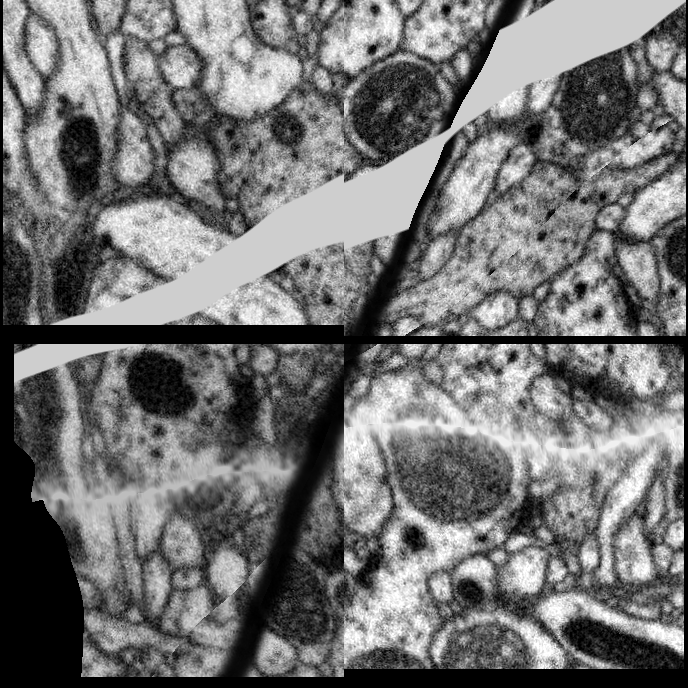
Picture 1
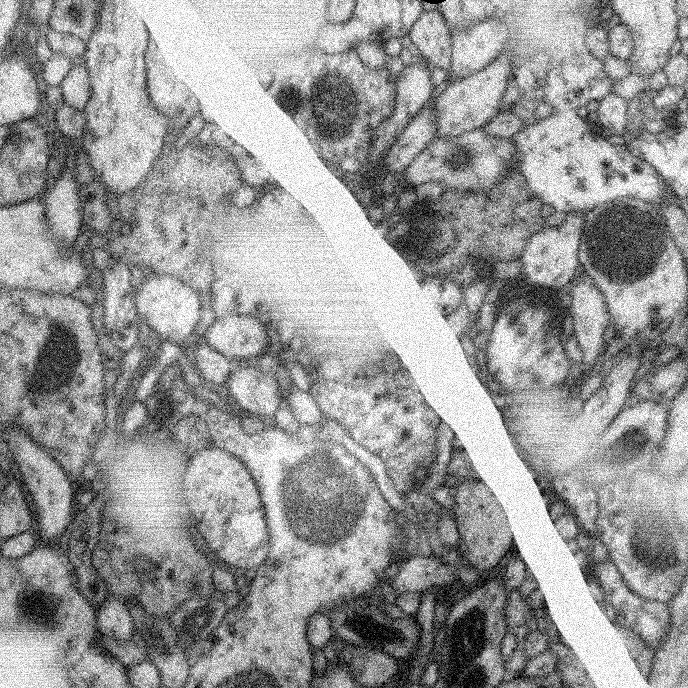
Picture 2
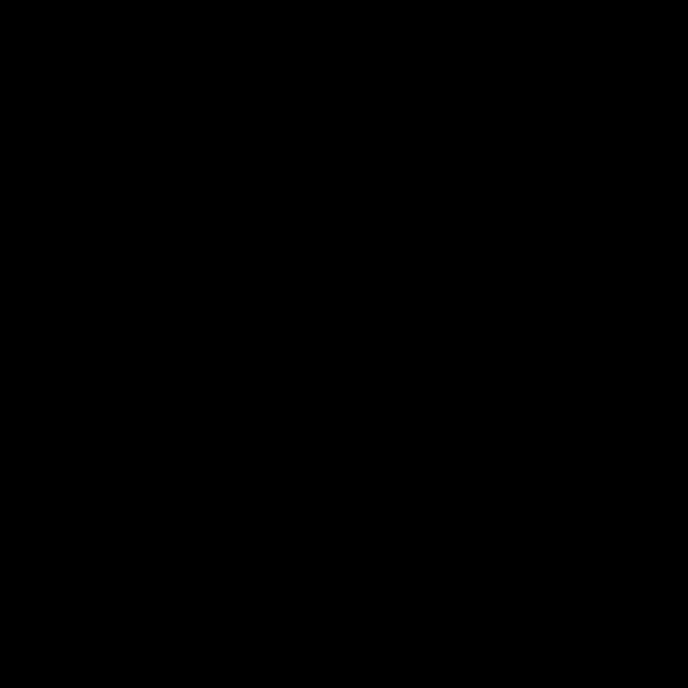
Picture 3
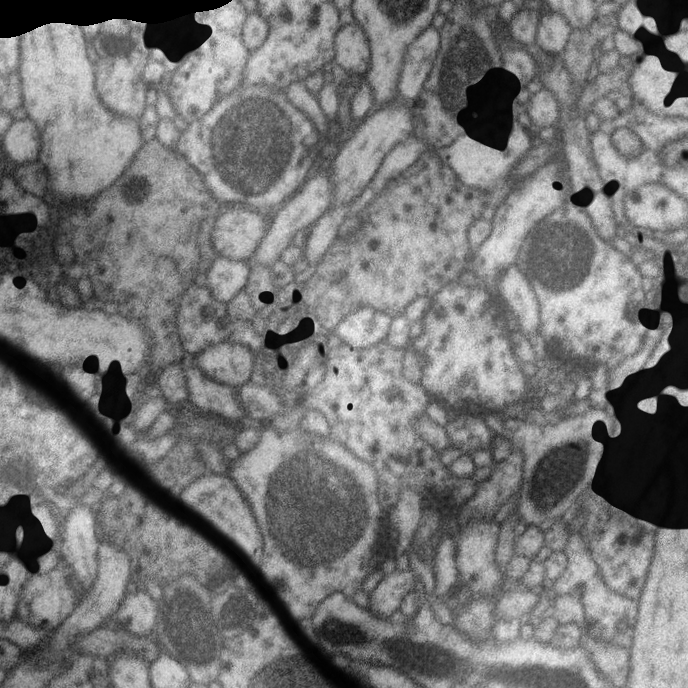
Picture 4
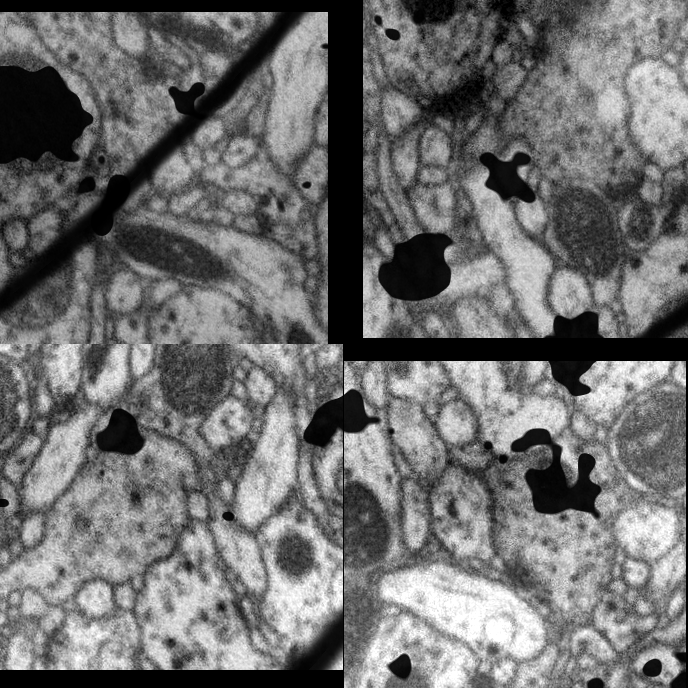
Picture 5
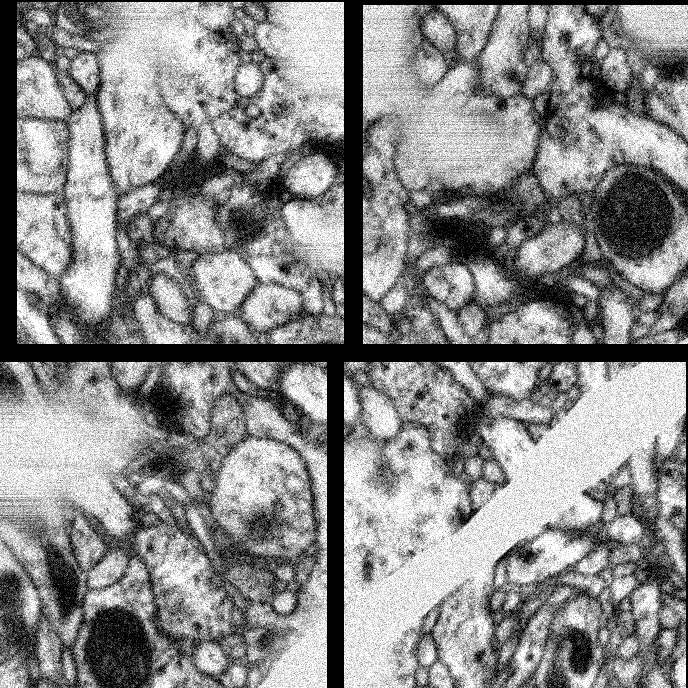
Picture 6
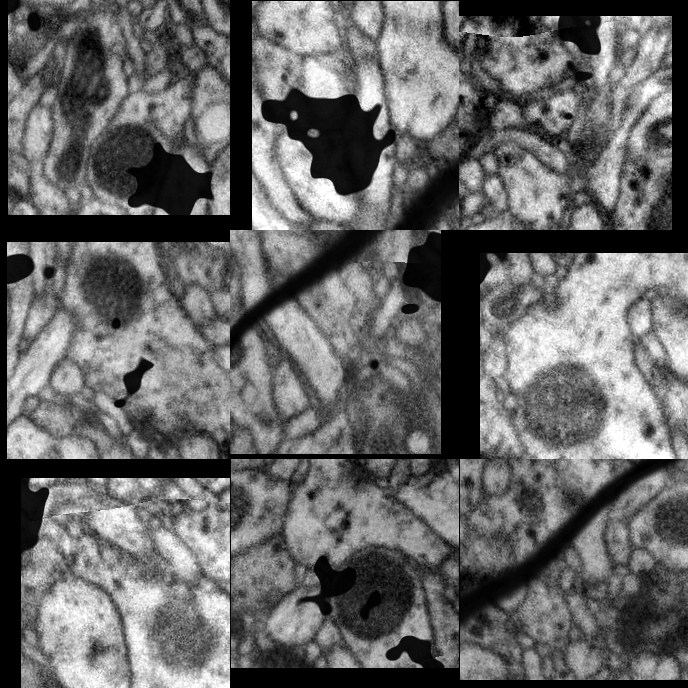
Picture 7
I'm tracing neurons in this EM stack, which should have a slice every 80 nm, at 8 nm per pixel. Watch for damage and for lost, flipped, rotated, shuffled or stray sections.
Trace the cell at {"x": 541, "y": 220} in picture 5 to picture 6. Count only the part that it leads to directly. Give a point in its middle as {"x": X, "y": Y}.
{"x": 210, "y": 656}

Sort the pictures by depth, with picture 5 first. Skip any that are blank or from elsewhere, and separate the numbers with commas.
5, 1, 4, 2, 7, 6

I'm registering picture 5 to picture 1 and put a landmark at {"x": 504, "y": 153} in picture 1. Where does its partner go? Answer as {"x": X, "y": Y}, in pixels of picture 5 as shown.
{"x": 103, "y": 415}

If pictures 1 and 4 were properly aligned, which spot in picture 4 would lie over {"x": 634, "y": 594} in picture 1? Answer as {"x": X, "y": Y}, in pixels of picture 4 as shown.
{"x": 489, "y": 612}

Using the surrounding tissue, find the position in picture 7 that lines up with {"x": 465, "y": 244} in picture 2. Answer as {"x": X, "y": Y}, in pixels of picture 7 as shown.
{"x": 679, "y": 615}

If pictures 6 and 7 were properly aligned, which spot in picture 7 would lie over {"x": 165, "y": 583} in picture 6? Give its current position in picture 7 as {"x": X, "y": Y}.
{"x": 368, "y": 437}

